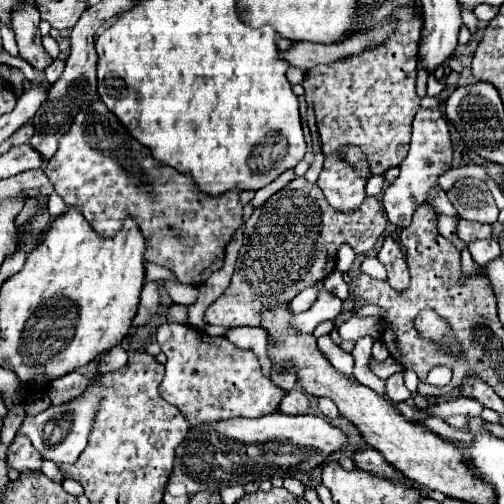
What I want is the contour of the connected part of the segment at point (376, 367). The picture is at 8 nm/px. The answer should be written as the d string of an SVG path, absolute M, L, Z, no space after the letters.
M373 357L369 359L369 369L377 375L377 377L381 377L381 379L387 379L389 375L393 375L393 373L397 373L397 371L403 371L403 367L393 359L393 357L389 357L387 361L383 361L383 363L379 363L379 361L375 361Z

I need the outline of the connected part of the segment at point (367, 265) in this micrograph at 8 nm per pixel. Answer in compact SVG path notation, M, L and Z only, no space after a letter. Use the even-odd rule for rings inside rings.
M365 257L363 263L361 263L361 271L367 273L367 275L371 275L371 277L385 279L385 267L375 257Z

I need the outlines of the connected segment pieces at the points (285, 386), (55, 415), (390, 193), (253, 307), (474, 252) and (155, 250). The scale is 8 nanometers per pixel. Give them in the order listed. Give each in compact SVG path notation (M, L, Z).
M277 373L272 374L270 377L275 385L287 392L289 392L297 382L296 376L290 373Z
M107 351L95 359L95 367L97 367L95 377L93 377L95 383L89 383L79 397L75 397L67 403L61 403L61 405L51 405L45 411L41 411L39 415L33 415L33 417L27 415L21 423L21 427L17 429L19 435L27 435L31 439L31 443L41 451L43 459L51 459L55 463L75 463L77 457L81 455L81 451L85 449L93 423L95 423L97 407L105 395L105 385L97 381L99 377L103 377L103 373L99 373L99 365L105 355L107 355Z
M419 109L413 119L413 135L411 135L411 149L403 163L399 165L401 173L383 193L383 209L387 213L387 219L397 227L407 227L411 223L411 215L415 209L425 203L427 191L437 185L437 177L451 167L453 147L449 137L447 119L439 109Z
M295 177L247 219L233 281L227 291L207 307L205 321L223 327L259 325L263 307L285 305L305 287L323 281L335 269L337 249L343 243L353 247L355 253L367 253L385 231L385 225L387 219L377 199L367 197L357 211L339 213L329 207L317 185L305 177Z
M485 239L485 241L473 241L469 243L469 253L473 257L473 261L485 269L493 259L497 259L501 255L499 243L495 239Z
M95 101L87 111L83 109L75 115L73 127L61 137L57 153L43 165L43 171L63 201L67 205L79 207L79 211L95 227L97 233L105 237L115 235L115 231L121 229L125 215L133 215L147 241L145 259L171 269L181 283L201 285L209 279L211 273L223 267L225 247L243 223L243 205L239 203L241 191L231 189L225 195L207 195L189 175L159 163L147 149L149 147L133 139L123 123L101 101Z

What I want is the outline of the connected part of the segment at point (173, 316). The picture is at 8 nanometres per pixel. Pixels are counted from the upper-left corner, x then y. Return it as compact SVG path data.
M171 305L167 311L167 319L173 323L187 323L187 307L185 305Z

